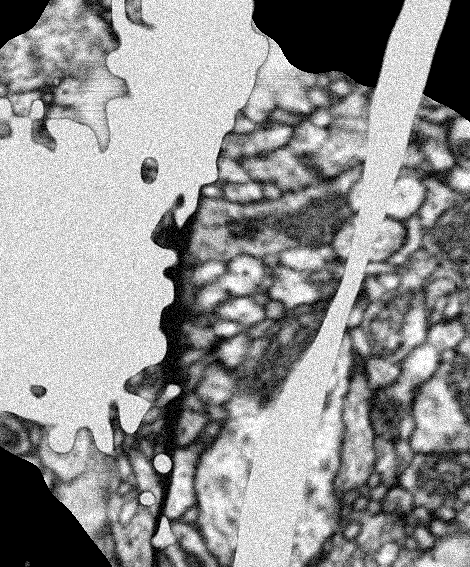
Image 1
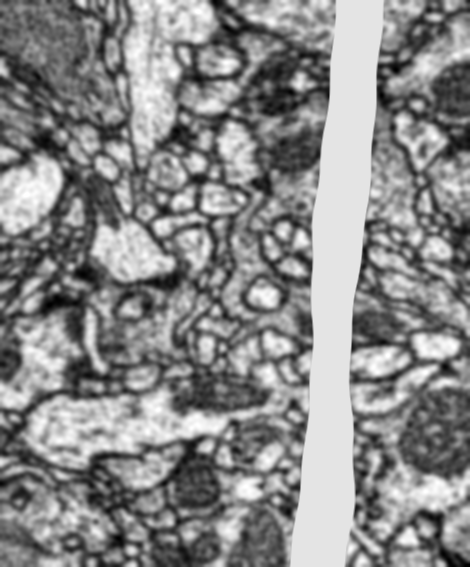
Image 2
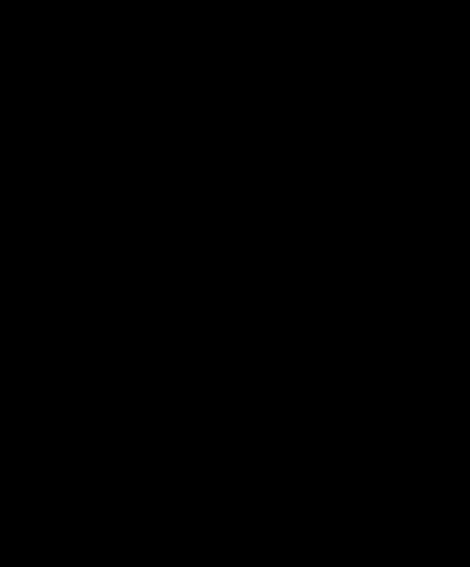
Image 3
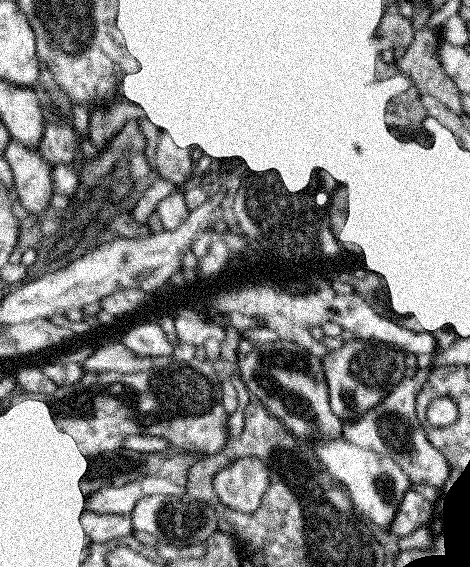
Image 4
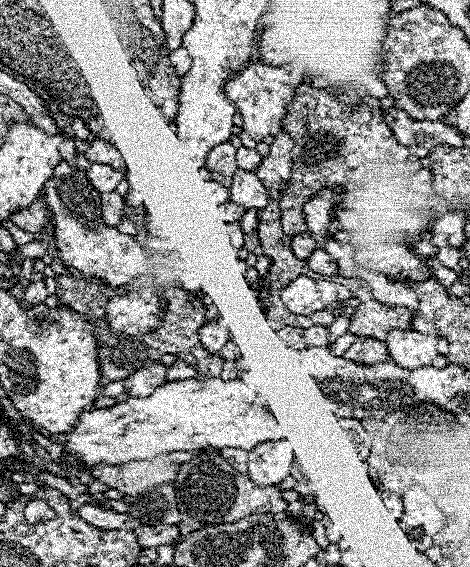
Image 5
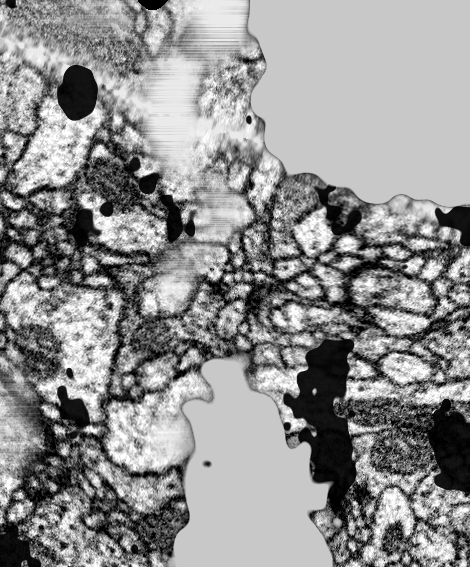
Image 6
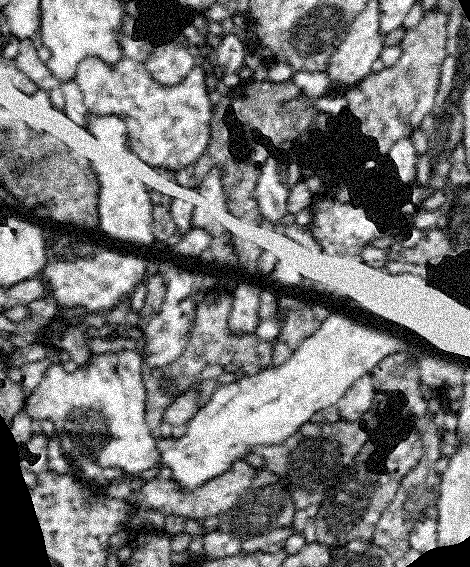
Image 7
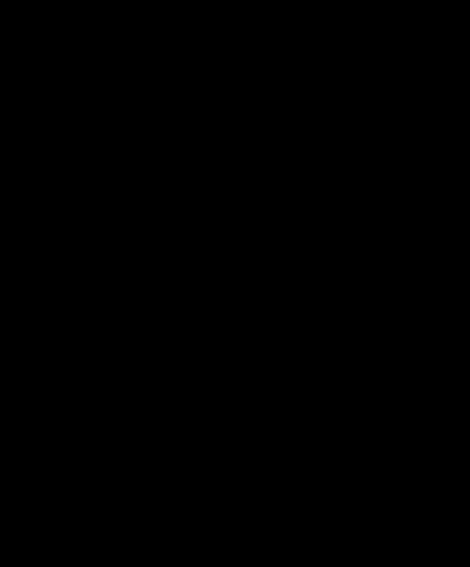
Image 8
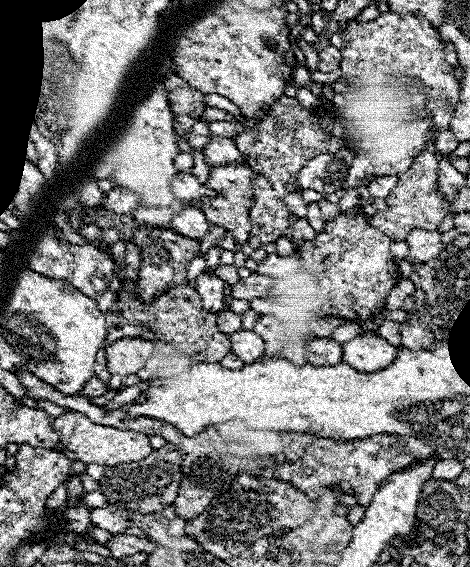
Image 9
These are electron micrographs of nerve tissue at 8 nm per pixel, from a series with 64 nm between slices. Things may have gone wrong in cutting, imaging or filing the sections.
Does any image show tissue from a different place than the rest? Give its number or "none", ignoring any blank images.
4

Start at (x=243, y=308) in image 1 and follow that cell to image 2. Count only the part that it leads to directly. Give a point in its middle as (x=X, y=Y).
(x=206, y=345)

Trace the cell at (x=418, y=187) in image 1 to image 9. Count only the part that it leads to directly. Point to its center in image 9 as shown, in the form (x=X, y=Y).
(x=368, y=353)

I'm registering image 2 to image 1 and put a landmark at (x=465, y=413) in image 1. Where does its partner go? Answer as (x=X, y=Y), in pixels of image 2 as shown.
(x=235, y=548)

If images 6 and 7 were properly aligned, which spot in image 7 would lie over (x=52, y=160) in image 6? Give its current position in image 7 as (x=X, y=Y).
(x=15, y=259)

